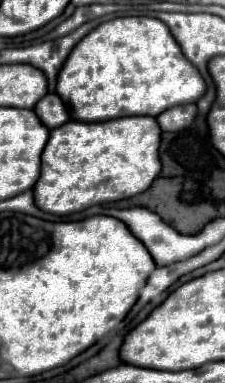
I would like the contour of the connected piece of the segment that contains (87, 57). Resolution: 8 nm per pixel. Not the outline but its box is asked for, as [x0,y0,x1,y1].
[56,17,206,121]

